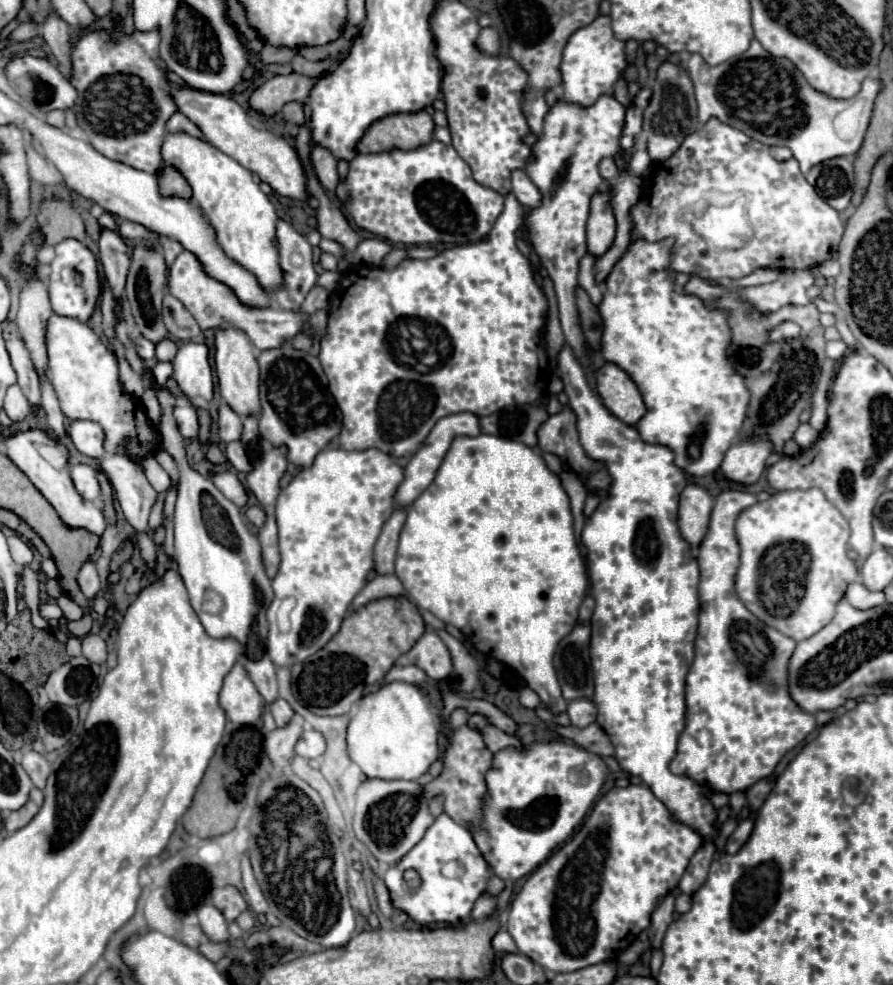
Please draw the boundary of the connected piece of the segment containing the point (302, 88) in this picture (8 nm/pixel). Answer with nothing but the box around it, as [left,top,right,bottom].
[250,73,316,115]

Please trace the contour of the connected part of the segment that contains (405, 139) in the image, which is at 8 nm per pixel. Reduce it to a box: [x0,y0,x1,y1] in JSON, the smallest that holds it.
[356,113,434,153]

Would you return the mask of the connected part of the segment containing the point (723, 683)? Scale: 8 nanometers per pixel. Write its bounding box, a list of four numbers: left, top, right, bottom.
[672,487,816,795]

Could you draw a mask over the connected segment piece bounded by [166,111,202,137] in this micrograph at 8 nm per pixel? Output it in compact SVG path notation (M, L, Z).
M178 111L168 119L166 129L168 129L168 131L186 131L186 133L190 133L190 135L202 137L202 133L198 131L198 127L194 127L194 123L190 123L190 119L186 119L186 117L184 117L182 113L178 113Z

